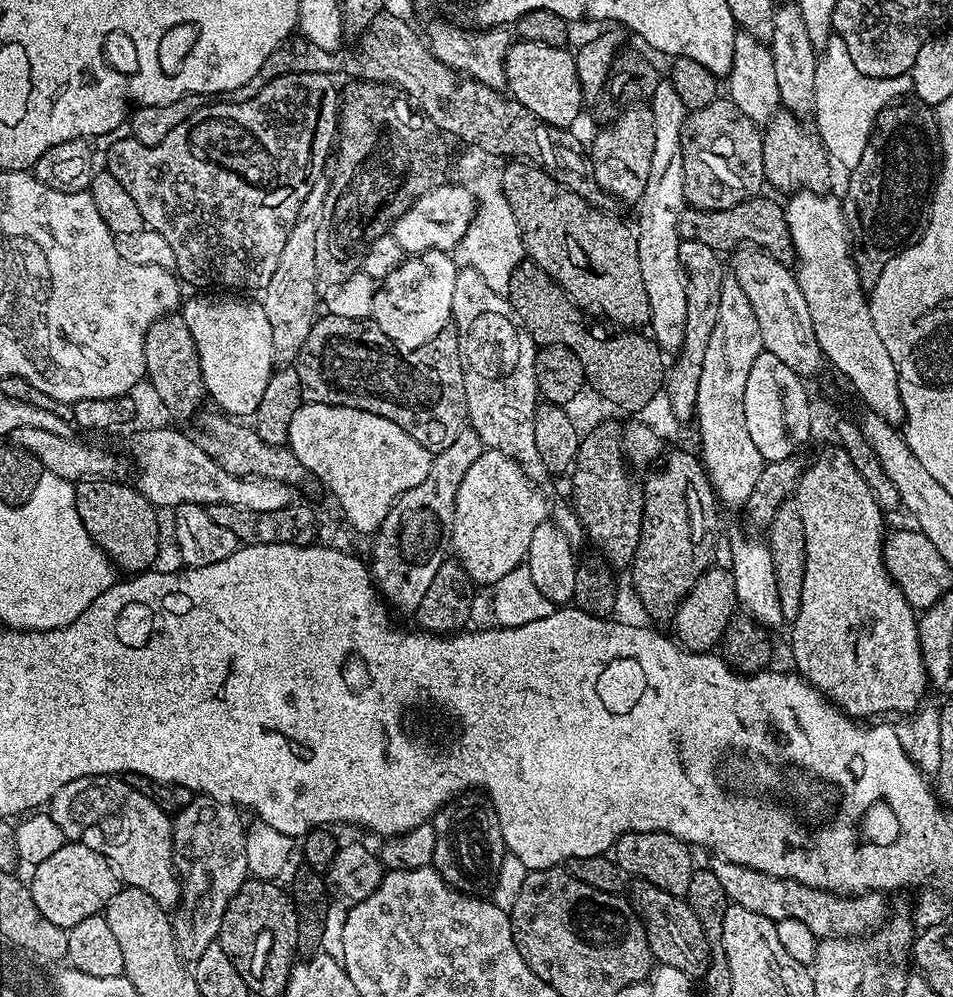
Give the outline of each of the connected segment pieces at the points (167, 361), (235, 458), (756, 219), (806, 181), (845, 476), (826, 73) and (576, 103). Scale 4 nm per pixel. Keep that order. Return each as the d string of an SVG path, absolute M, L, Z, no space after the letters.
M169 314L158 318L158 322L154 322L150 330L146 330L144 370L147 383L152 383L153 390L157 392L170 415L177 416L180 420L188 420L201 411L200 403L205 403L206 400L204 379L198 350L194 346L190 330L184 325L183 315Z
M224 414L216 416L199 417L200 428L204 431L203 439L209 452L215 456L218 463L230 474L235 476L257 476L258 478L270 478L283 484L299 486L306 478L306 471L302 462L292 453L292 449L278 444L267 444L258 438L255 427L237 422Z
M751 196L726 210L702 211L701 208L685 207L679 224L680 237L686 241L700 242L719 252L725 250L724 248L735 249L744 243L763 248L780 264L789 265L795 261L795 252L785 220L785 207L766 196Z
M777 110L770 122L763 127L762 170L767 187L780 192L796 194L803 190L808 194L824 194L832 184L833 161L817 133L801 117L792 112Z
M831 446L832 448L824 448L816 457L813 458L812 464L810 463L805 467L802 478L798 482L794 493L794 499L796 505L798 506L798 511L802 514L802 526L806 526L806 578L802 582L802 606L798 610L798 618L791 621L790 628L792 628L792 660L796 665L794 665L795 671L799 675L803 676L809 684L812 684L816 689L818 689L821 694L823 694L825 700L832 701L840 711L847 714L847 716L853 718L868 718L864 716L876 716L879 712L904 712L900 714L911 714L921 707L925 703L926 697L924 697L924 687L927 689L929 687L930 681L928 678L928 672L924 668L924 655L920 649L920 629L918 627L918 612L910 606L910 602L906 602L904 597L904 591L892 579L890 574L886 570L884 565L884 538L886 535L886 527L884 528L884 516L885 513L878 506L878 502L874 498L874 494L870 490L870 486L866 486L866 482L862 478L862 474L858 474L857 468L854 467L854 462L850 462L850 454L846 454L846 450L839 446Z
M842 42L829 43L824 55L817 59L815 68L815 106L816 110L822 110L828 104L832 124L866 126L866 135L870 136L878 114L888 104L912 92L910 74L896 75L894 78L870 78L862 74L849 58L849 52Z
M517 39L508 49L506 88L512 99L517 100L530 114L542 118L553 130L568 130L586 107L582 86L578 82L576 58L567 47L546 46L546 42L526 42Z

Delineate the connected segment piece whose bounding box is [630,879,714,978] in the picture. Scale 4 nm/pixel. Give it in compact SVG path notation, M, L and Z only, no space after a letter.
M633 879L630 892L631 888L630 903L646 930L653 961L657 965L674 966L687 976L703 978L708 964L714 959L714 944L706 934L702 922L698 922L698 914L694 914L687 899L670 894L645 880Z

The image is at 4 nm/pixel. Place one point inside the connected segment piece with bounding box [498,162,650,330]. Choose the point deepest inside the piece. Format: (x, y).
(593, 257)

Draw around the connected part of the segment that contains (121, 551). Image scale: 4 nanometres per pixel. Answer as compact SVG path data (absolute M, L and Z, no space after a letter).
M89 478L81 480L76 484L76 509L78 510L78 518L82 518L82 526L86 526L86 530L90 534L90 538L97 544L98 547L100 547L100 549L103 550L103 552L108 554L108 559L112 561L113 565L115 565L121 573L139 574L149 571L149 569L155 565L152 563L155 562L156 555L160 552L160 520L156 517L156 515L158 515L156 505L149 502L149 500L140 492L139 488L133 486L131 483L128 484L119 484L119 482L116 481L116 478Z

